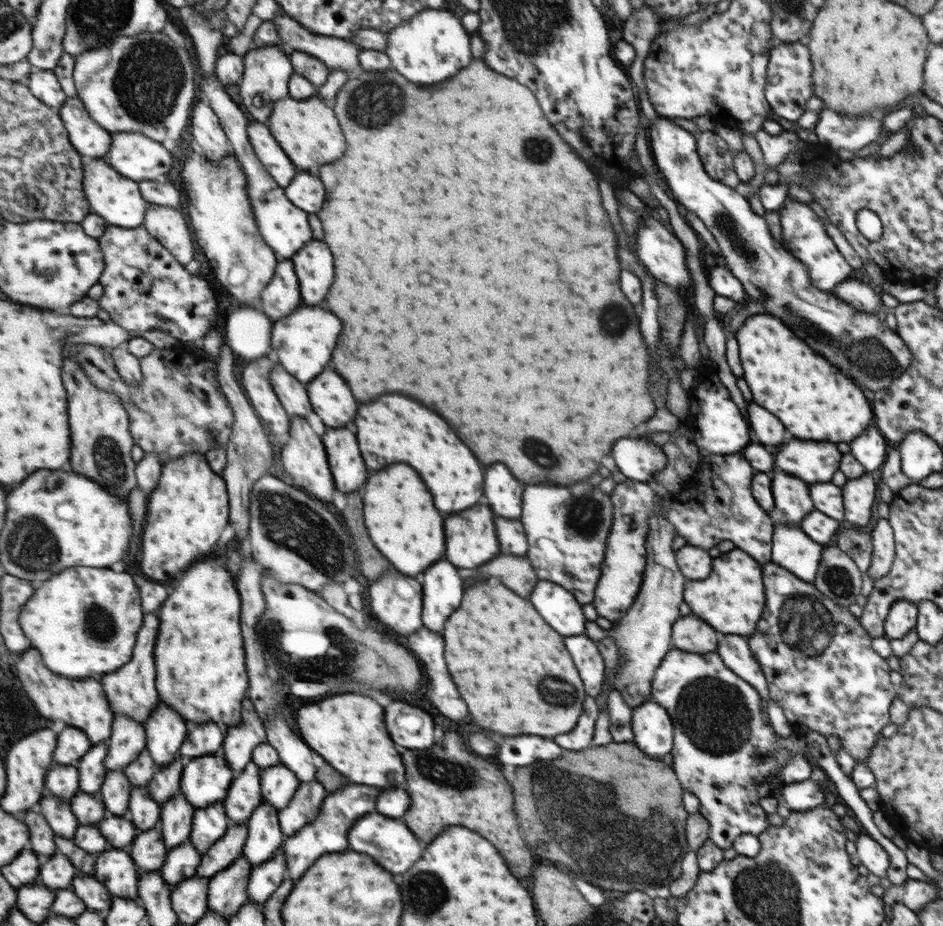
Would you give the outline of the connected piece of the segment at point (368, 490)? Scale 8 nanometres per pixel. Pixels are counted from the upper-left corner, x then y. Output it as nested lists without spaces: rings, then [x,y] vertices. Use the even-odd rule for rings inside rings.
[[[392,464],[392,468],[384,468],[372,474],[372,480],[364,486],[364,520],[368,534],[376,548],[396,566],[398,572],[404,572],[406,576],[414,577],[422,574],[426,568],[430,568],[436,560],[444,556],[444,518],[434,508],[432,494],[428,492],[426,484],[420,480],[414,468],[406,464]]]

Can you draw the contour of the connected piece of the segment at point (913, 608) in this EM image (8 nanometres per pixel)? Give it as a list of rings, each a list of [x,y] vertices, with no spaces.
[[[899,600],[891,606],[890,614],[884,623],[884,637],[888,639],[899,639],[910,630],[914,629],[918,623],[918,604]]]

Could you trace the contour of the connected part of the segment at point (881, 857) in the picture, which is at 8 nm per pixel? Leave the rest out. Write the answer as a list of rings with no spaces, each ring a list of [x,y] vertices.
[[[864,830],[854,835],[854,842],[860,866],[877,877],[886,878],[890,864],[888,852]]]

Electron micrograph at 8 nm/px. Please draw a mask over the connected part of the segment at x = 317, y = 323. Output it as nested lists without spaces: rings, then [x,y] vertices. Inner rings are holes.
[[[308,306],[276,322],[273,330],[273,348],[277,350],[279,362],[286,367],[286,370],[308,384],[316,380],[332,362],[342,332],[344,332],[344,322],[340,316],[320,306]]]

